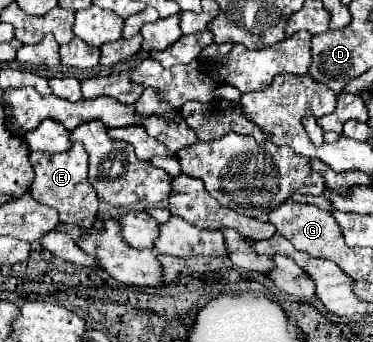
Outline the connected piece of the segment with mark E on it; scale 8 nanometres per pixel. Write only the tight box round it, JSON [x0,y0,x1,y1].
[30,144,98,230]

